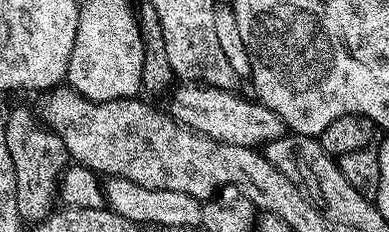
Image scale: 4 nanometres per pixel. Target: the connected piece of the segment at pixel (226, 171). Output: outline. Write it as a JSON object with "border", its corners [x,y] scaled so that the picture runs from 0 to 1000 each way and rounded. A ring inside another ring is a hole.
{"border":[[[147,371],[121,401],[123,414],[98,461],[100,513],[139,578],[159,595],[177,677],[198,711],[216,711],[237,741],[265,750],[270,763],[311,759],[355,802],[375,802],[375,819],[458,819],[468,836],[514,853],[542,853],[571,810],[609,810],[671,918],[694,918],[694,888],[663,862],[689,862],[689,828],[753,828],[761,806],[746,772],[710,724],[707,703],[656,638],[632,629],[581,625],[563,603],[473,547],[442,509],[440,496],[398,483],[380,448],[368,448],[360,422],[324,431],[275,431],[244,448],[219,414],[203,414],[172,371]]]}

